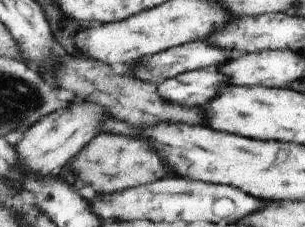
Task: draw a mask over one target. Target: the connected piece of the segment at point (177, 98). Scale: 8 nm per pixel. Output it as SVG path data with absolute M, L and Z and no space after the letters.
M197 69L161 81L155 86L157 95L171 105L197 107L205 105L225 85L225 77L216 69Z

